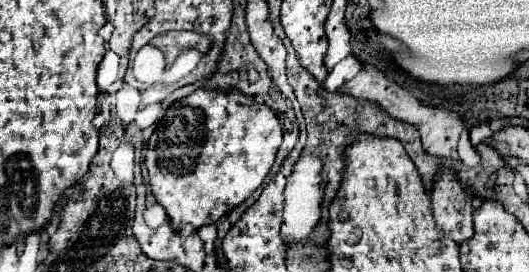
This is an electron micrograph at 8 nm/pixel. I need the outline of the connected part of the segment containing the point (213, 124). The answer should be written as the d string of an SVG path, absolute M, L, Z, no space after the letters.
M198 88L196 92L188 94L186 98L182 100L176 100L164 114L164 118L156 124L154 128L154 134L150 136L148 140L148 146L146 146L146 156L144 156L144 164L148 168L148 178L150 178L150 188L152 188L152 194L156 198L158 204L162 204L162 208L166 210L168 218L170 218L170 224L176 226L176 228L182 228L184 224L192 224L194 230L198 230L200 226L204 224L214 224L218 222L224 214L228 214L232 208L236 208L238 204L242 204L266 178L266 174L270 172L272 164L274 164L274 158L276 158L276 152L282 144L282 128L280 128L280 120L276 120L276 112L272 112L272 108L268 108L266 104L258 102L256 98L250 98L250 96L244 96L242 92L220 92L220 90L206 90L206 88Z

